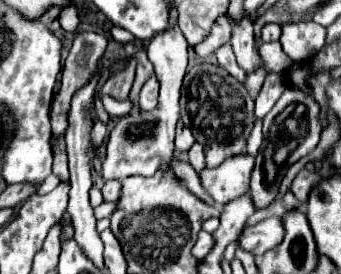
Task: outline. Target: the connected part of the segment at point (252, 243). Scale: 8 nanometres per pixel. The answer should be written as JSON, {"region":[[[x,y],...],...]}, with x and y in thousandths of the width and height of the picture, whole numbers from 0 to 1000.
{"region":[[[777,796],[748,825],[718,825],[713,847],[695,869],[695,905],[765,934],[783,912],[806,905],[818,876],[830,869],[830,818],[824,796]]]}

